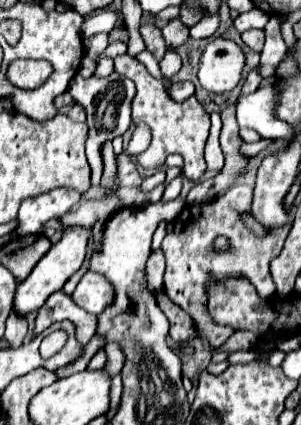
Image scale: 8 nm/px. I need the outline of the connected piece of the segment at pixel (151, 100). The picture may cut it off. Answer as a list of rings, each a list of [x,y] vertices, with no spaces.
[[[124,53],[114,59],[116,71],[124,73],[136,83],[136,97],[132,101],[132,119],[134,123],[146,123],[152,129],[152,143],[150,147],[140,153],[136,159],[144,169],[154,169],[154,165],[164,165],[166,157],[170,153],[180,153],[184,157],[184,177],[190,181],[198,181],[200,175],[206,171],[206,161],[204,161],[204,145],[208,139],[208,129],[210,129],[210,115],[204,111],[204,107],[198,103],[198,99],[192,95],[184,103],[176,103],[170,99],[166,93],[162,81],[154,79],[148,69],[132,55]]]

